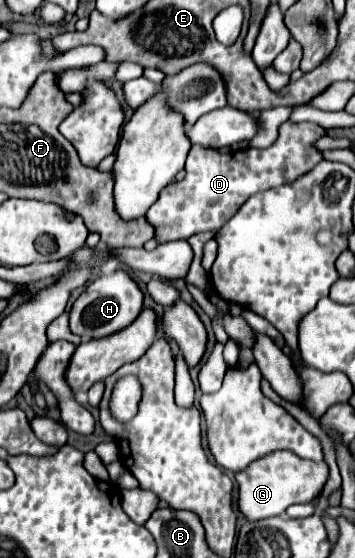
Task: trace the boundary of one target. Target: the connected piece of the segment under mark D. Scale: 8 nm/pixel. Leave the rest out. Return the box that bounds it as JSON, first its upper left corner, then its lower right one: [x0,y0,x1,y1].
[146,121,326,243]

